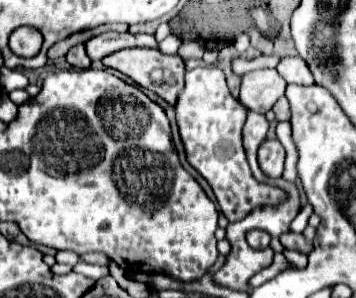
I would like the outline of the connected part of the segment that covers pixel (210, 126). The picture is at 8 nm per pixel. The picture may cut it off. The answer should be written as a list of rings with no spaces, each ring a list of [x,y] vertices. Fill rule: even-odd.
[[[198,67],[188,71],[184,91],[180,93],[174,109],[186,159],[210,183],[216,201],[228,221],[240,221],[254,207],[274,205],[284,199],[284,191],[256,183],[252,177],[240,141],[242,125],[246,121],[246,107],[230,95],[224,73],[218,67]]]

